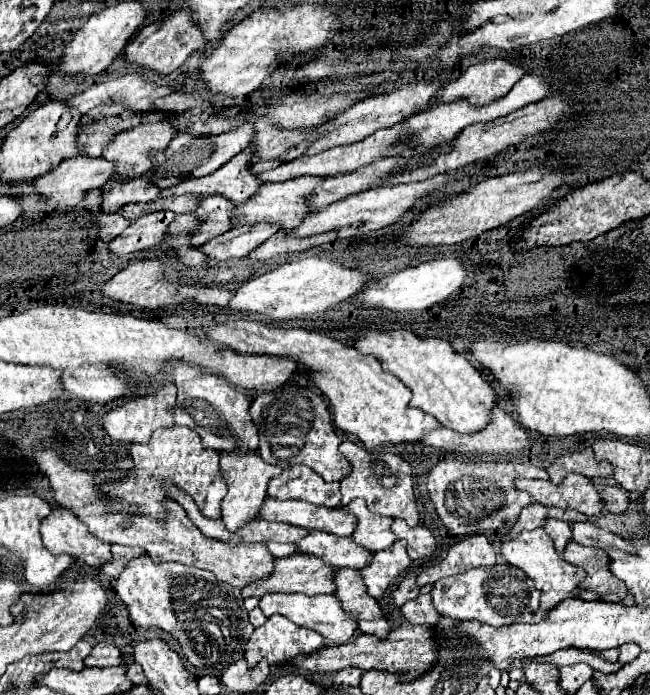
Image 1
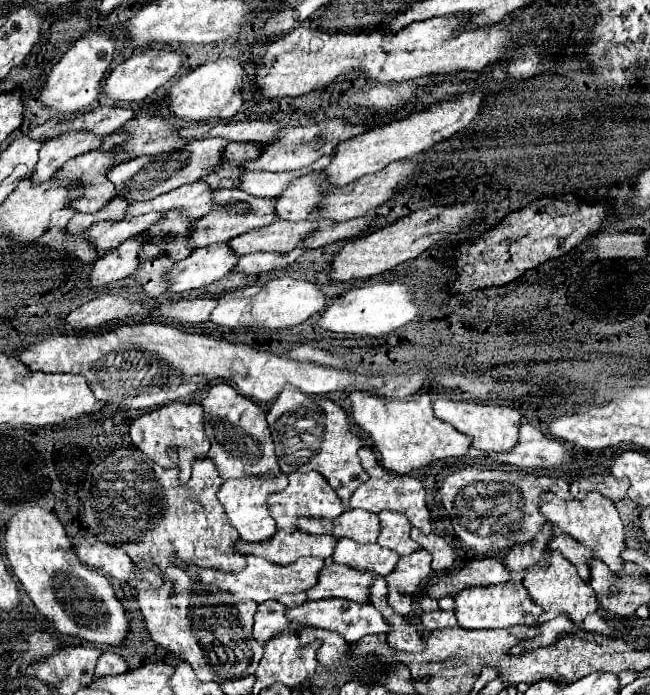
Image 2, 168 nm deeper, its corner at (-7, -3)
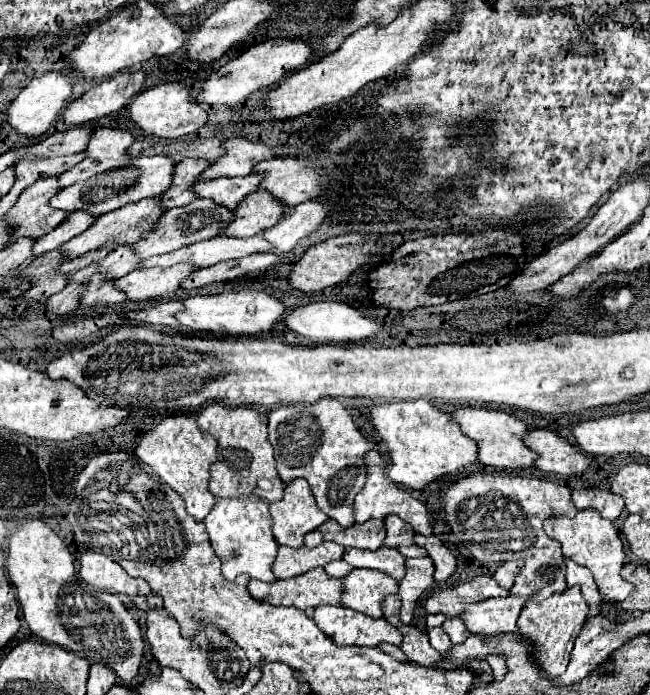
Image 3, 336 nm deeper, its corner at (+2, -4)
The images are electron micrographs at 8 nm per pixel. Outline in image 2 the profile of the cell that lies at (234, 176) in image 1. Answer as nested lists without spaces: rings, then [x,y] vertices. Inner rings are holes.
[[[196,181],[190,185],[182,185],[174,191],[168,191],[152,201],[140,201],[132,203],[124,215],[124,219],[132,219],[144,213],[168,213],[172,209],[180,211],[186,219],[200,219],[200,215],[206,215],[212,211],[212,189],[204,181]]]

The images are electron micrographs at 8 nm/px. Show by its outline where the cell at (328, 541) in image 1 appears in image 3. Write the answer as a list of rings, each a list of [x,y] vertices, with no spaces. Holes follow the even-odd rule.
[[[381,546],[377,550],[345,548],[343,560],[353,568],[375,568],[395,580],[401,580],[405,574],[405,556],[389,546]]]

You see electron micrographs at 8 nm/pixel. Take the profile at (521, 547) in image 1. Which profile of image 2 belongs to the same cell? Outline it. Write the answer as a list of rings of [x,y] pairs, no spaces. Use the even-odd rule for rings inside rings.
[[[546,549],[544,559],[536,567],[530,567],[526,571],[526,577],[522,583],[528,589],[532,601],[542,607],[542,615],[538,617],[538,623],[546,623],[558,615],[566,615],[576,627],[582,627],[582,621],[586,619],[586,615],[598,613],[600,609],[594,589],[578,577],[576,567],[572,567],[572,563],[566,561],[558,551]]]

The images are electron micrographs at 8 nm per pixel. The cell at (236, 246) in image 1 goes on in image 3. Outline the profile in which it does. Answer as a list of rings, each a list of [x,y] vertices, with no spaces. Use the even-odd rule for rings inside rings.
[[[175,264],[169,268],[139,268],[115,280],[115,286],[121,288],[129,300],[161,298],[179,290],[181,282],[187,280],[193,272],[197,272],[197,268],[191,268],[191,264]]]

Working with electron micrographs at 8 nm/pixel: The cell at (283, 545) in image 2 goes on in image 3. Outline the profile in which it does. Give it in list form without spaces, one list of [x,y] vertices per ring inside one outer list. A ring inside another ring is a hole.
[[[323,542],[317,548],[279,546],[279,554],[277,554],[275,562],[273,562],[273,574],[277,578],[299,576],[299,574],[307,572],[309,568],[325,566],[331,560],[341,560],[343,550],[345,548],[335,544],[335,542]]]

